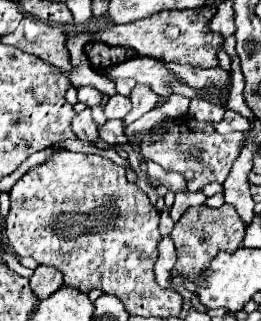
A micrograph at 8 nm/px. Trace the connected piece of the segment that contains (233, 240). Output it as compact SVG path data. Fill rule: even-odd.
M206 204L192 206L184 212L178 224L174 224L172 230L172 242L176 246L176 266L172 270L172 276L188 276L188 280L200 280L200 272L208 268L210 260L218 252L236 252L242 246L244 240L244 222L236 214L232 204L222 204L220 208L210 208Z

